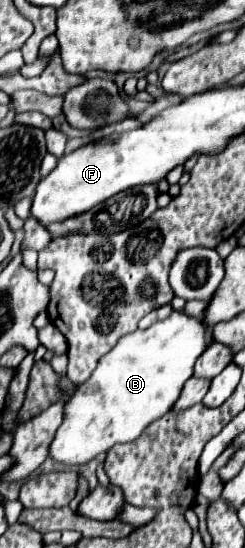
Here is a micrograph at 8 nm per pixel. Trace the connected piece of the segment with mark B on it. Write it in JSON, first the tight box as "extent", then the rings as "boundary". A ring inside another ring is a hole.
{"extent":[49,311,209,467],"boundary":[[[173,311],[165,321],[159,321],[145,331],[137,329],[121,337],[119,343],[99,359],[93,375],[83,385],[77,385],[67,405],[63,405],[63,423],[59,425],[51,441],[49,457],[67,467],[77,467],[89,463],[101,453],[107,453],[117,443],[137,439],[145,431],[145,427],[149,427],[155,419],[171,411],[183,389],[183,383],[193,375],[195,359],[203,353],[207,343],[209,339],[203,321],[197,317],[189,317],[183,311]]]}

